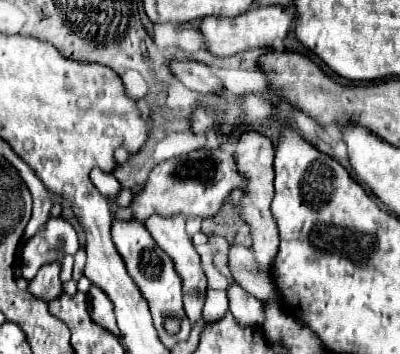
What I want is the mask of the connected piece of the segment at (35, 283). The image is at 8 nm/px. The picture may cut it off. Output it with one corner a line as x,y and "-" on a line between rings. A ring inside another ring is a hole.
60,254
60,260
42,266
38,270
38,274
30,280
28,290
34,296
50,302
50,300
54,300
62,294
62,280
60,280
60,262
62,262
62,258
64,258
64,254

